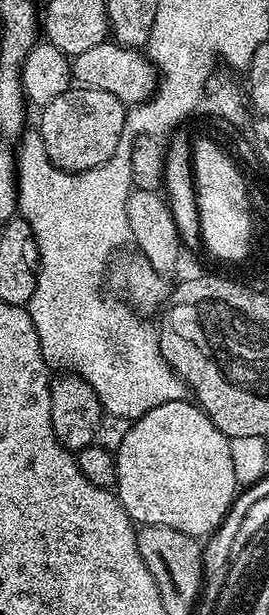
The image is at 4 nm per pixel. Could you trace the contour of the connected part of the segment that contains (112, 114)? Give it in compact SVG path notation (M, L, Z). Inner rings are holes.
M75 85L42 107L38 112L37 130L53 165L63 171L88 171L105 165L105 161L113 157L117 145L124 142L127 113L128 108L113 93Z

